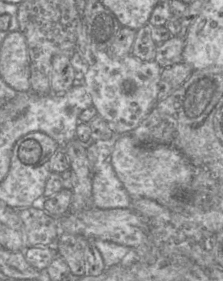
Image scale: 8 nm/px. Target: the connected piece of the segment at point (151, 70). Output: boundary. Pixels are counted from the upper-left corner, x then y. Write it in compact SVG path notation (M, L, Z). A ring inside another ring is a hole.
M82 19L76 30L76 51L86 63L88 69L82 83L92 97L93 106L110 128L120 135L129 134L148 116L159 101L160 80L163 68L156 61L143 61L129 55L121 59L111 58L106 51L99 50L89 40Z

